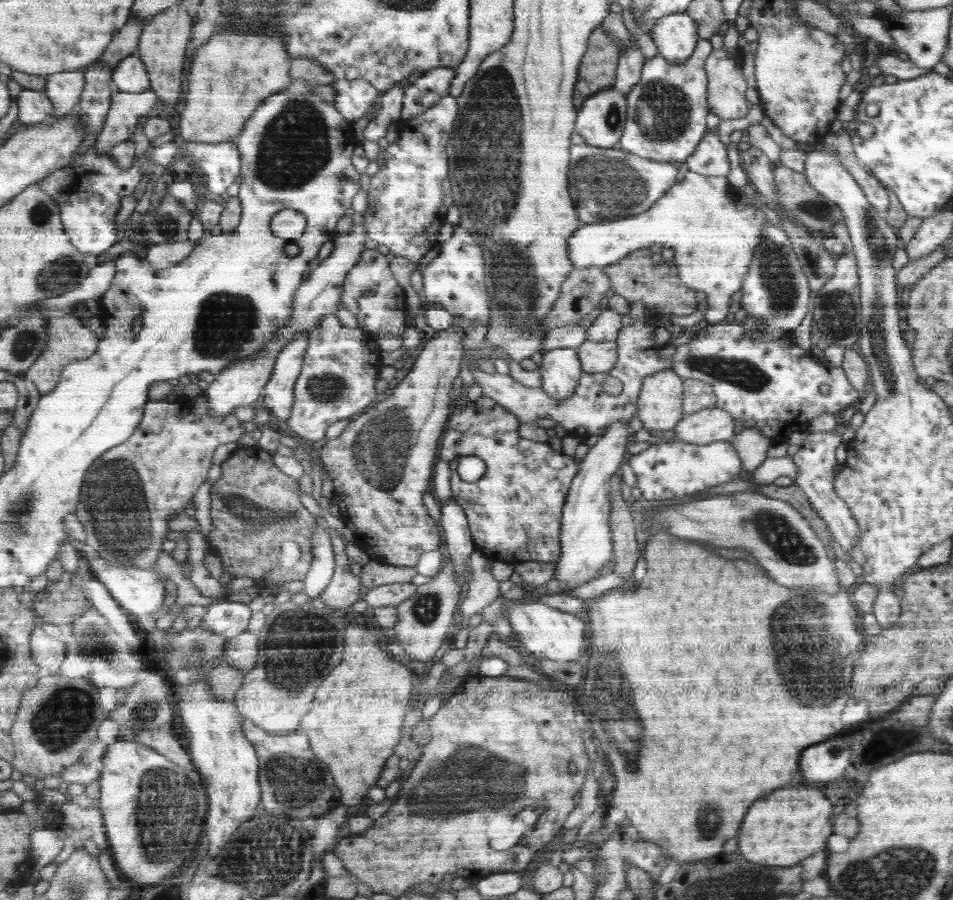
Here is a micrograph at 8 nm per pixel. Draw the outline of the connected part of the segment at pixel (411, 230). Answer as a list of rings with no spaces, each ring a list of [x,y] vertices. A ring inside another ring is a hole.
[[[448,95],[420,116],[406,120],[405,128],[398,131],[400,139],[382,152],[385,165],[370,180],[368,208],[362,213],[367,238],[388,247],[395,257],[408,258],[416,266],[428,250],[439,245],[436,240],[452,206],[446,142],[456,115],[457,98]]]

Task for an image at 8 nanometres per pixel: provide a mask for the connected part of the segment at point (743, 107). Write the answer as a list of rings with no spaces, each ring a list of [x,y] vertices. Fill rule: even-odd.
[[[724,46],[713,49],[705,60],[705,71],[708,74],[708,104],[711,112],[722,120],[744,118],[748,114],[748,100],[744,96],[746,80],[742,76],[742,68],[738,66],[740,60],[740,56],[730,56],[730,52]]]

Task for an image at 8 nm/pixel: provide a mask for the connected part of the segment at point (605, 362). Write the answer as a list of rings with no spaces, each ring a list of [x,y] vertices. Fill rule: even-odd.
[[[585,341],[577,348],[581,366],[586,373],[610,372],[619,359],[615,341],[591,342]]]

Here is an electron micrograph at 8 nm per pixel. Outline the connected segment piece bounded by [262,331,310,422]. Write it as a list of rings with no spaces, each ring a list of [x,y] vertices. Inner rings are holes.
[[[306,331],[294,335],[293,341],[278,355],[273,374],[262,393],[263,406],[272,416],[285,422],[292,410],[294,385],[301,373],[306,348],[310,344],[308,336],[310,332]]]

